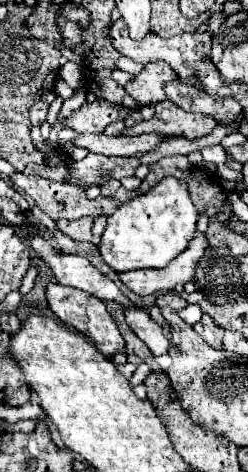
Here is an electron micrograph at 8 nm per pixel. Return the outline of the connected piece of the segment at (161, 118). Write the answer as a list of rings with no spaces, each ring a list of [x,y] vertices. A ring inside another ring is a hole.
[[[172,101],[156,103],[156,113],[148,121],[140,121],[130,129],[124,129],[124,135],[142,135],[142,133],[166,133],[166,137],[184,135],[184,137],[204,137],[208,135],[218,121],[204,113],[188,113]]]

